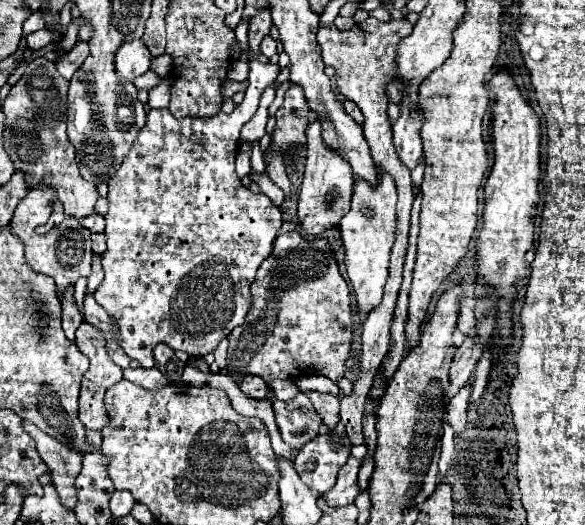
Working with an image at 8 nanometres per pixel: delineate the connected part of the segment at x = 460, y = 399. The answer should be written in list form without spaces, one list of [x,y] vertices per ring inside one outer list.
[[[465,383],[463,389],[451,399],[447,405],[447,421],[455,429],[455,433],[461,433],[467,423],[467,407],[469,407],[469,395],[471,395],[471,385]]]

